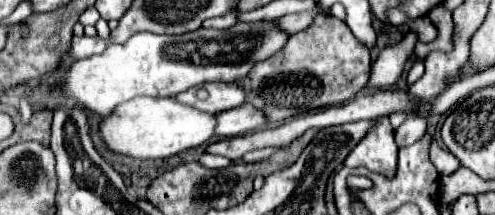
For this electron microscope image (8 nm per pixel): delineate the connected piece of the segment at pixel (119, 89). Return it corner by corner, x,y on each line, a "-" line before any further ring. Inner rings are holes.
263,20
263,22
237,22
233,28
227,30
195,30
181,36
159,36
151,32
137,32
133,34
125,44
109,46
105,54
101,56
89,56
83,60
77,60
63,76
65,90
81,106
87,110
93,110
97,114
109,116
113,110
135,98
135,96
177,96
193,86
205,84
205,82
235,82
249,74
249,70
255,66
255,62
267,60
273,54
277,54
289,40
289,34
279,28
277,20

